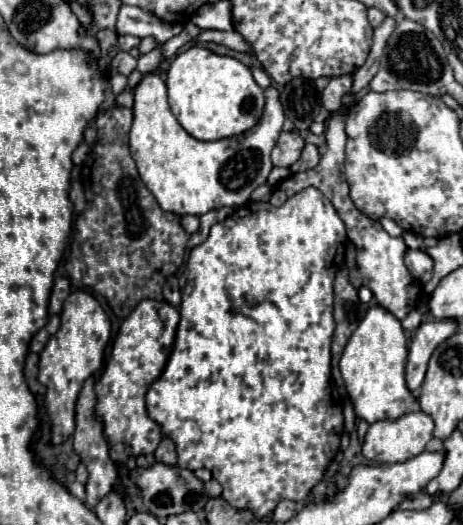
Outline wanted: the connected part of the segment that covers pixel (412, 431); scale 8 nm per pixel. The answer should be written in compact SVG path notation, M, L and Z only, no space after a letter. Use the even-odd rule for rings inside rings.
M423 411L405 413L403 417L399 417L395 421L383 419L383 421L371 423L369 431L365 435L361 453L367 459L377 461L377 463L399 463L399 461L407 461L407 459L423 453L431 439L433 439L433 419Z

